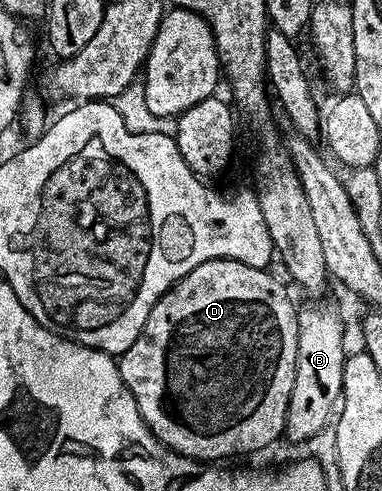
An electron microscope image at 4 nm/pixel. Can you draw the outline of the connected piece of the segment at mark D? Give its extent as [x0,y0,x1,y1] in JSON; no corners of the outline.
[117,259,298,461]

